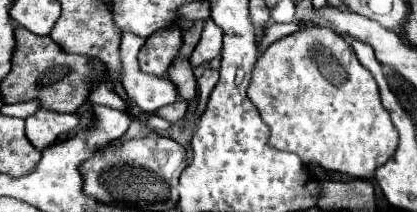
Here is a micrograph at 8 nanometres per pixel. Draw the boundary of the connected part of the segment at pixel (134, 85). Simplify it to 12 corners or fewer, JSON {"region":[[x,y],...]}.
{"region":[[121,34],[122,85],[141,110],[155,114],[177,100],[169,78],[143,74],[146,39]]}

